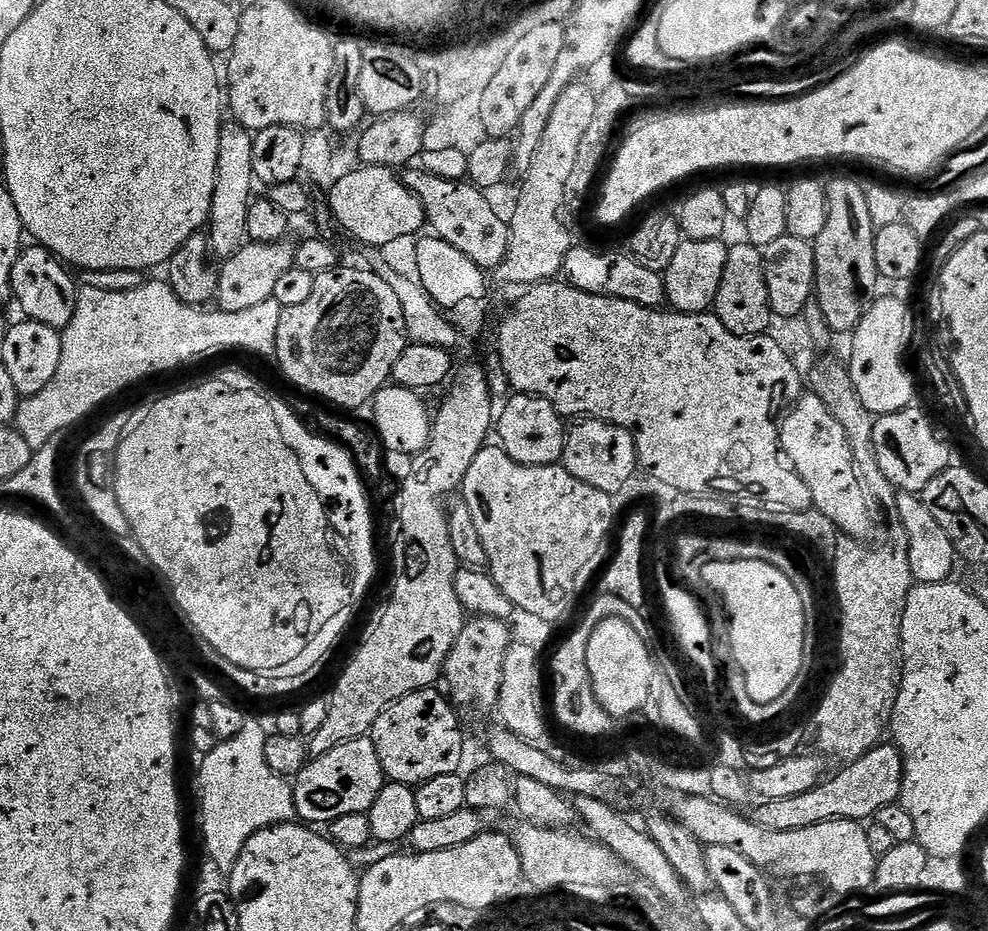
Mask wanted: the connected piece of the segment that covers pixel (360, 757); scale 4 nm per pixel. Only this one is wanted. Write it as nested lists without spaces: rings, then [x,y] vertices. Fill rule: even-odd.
[[[363,736],[342,742],[342,746],[334,746],[334,750],[326,754],[311,757],[307,766],[294,777],[292,793],[297,817],[312,826],[327,826],[334,818],[342,818],[346,814],[367,813],[385,783],[382,762],[378,762],[378,750],[374,750],[372,739]]]

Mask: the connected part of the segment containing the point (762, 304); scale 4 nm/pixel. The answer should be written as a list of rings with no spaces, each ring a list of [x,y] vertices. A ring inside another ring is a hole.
[[[732,244],[726,258],[726,270],[722,274],[722,286],[718,286],[714,314],[736,336],[762,336],[774,323],[770,298],[766,290],[764,262],[766,256],[753,244]]]

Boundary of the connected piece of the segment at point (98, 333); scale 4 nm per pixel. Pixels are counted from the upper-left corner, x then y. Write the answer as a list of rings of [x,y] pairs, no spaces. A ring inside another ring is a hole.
[[[149,279],[138,290],[94,290],[84,286],[80,288],[78,306],[74,318],[62,330],[62,362],[58,362],[58,371],[53,380],[38,394],[21,399],[17,410],[14,427],[37,450],[50,441],[58,431],[74,429],[79,420],[84,420],[99,404],[107,402],[111,396],[119,394],[123,388],[152,376],[155,372],[168,372],[171,368],[180,368],[191,360],[200,360],[203,356],[216,356],[219,352],[228,352],[231,348],[241,348],[244,352],[257,352],[268,358],[276,355],[278,322],[281,306],[270,299],[253,306],[250,310],[237,313],[213,312],[204,306],[184,304],[174,294],[174,290],[163,279]]]

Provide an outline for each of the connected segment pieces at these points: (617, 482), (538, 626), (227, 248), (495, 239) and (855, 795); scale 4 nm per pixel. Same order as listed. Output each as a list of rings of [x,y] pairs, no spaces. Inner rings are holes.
[[[580,418],[567,429],[564,438],[564,469],[578,482],[594,486],[594,490],[614,493],[621,489],[630,477],[638,472],[636,443],[632,435],[622,426],[608,424],[604,420]]]
[[[520,612],[514,620],[514,639],[510,650],[506,654],[506,666],[502,670],[502,690],[500,691],[500,703],[498,713],[502,719],[503,727],[510,729],[518,738],[540,742],[540,739],[548,732],[548,724],[544,721],[546,716],[546,672],[540,669],[540,659],[549,651],[548,639],[552,636],[554,625],[542,618],[534,618],[534,614]]]
[[[235,122],[220,125],[218,138],[218,170],[212,199],[212,214],[208,217],[206,235],[210,248],[220,258],[227,258],[239,251],[249,239],[247,232],[247,214],[254,201],[252,186],[257,183],[253,167],[253,133]]]
[[[420,166],[405,169],[404,185],[424,206],[424,218],[437,240],[444,240],[454,250],[466,254],[470,262],[485,270],[499,269],[510,246],[509,221],[496,213],[496,208],[480,188],[466,180],[450,180],[432,175]]]
[[[881,742],[862,754],[862,758],[845,763],[841,768],[844,769],[837,776],[829,780],[827,777],[806,794],[757,803],[757,808],[750,812],[752,820],[758,822],[758,826],[766,826],[766,830],[779,832],[802,830],[827,820],[868,822],[878,814],[878,810],[882,810],[882,806],[890,806],[899,801],[904,781],[904,760],[895,744]]]

